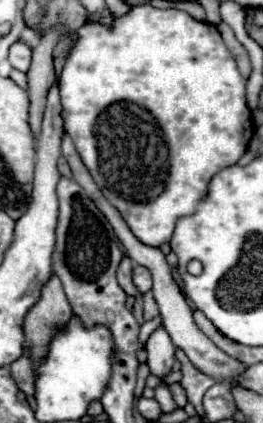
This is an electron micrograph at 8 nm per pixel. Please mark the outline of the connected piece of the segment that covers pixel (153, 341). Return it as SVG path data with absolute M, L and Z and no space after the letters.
M158 327L148 343L146 343L146 351L148 351L148 367L152 375L168 375L172 365L174 365L174 343L172 339L168 339L168 333L164 331L164 327Z

